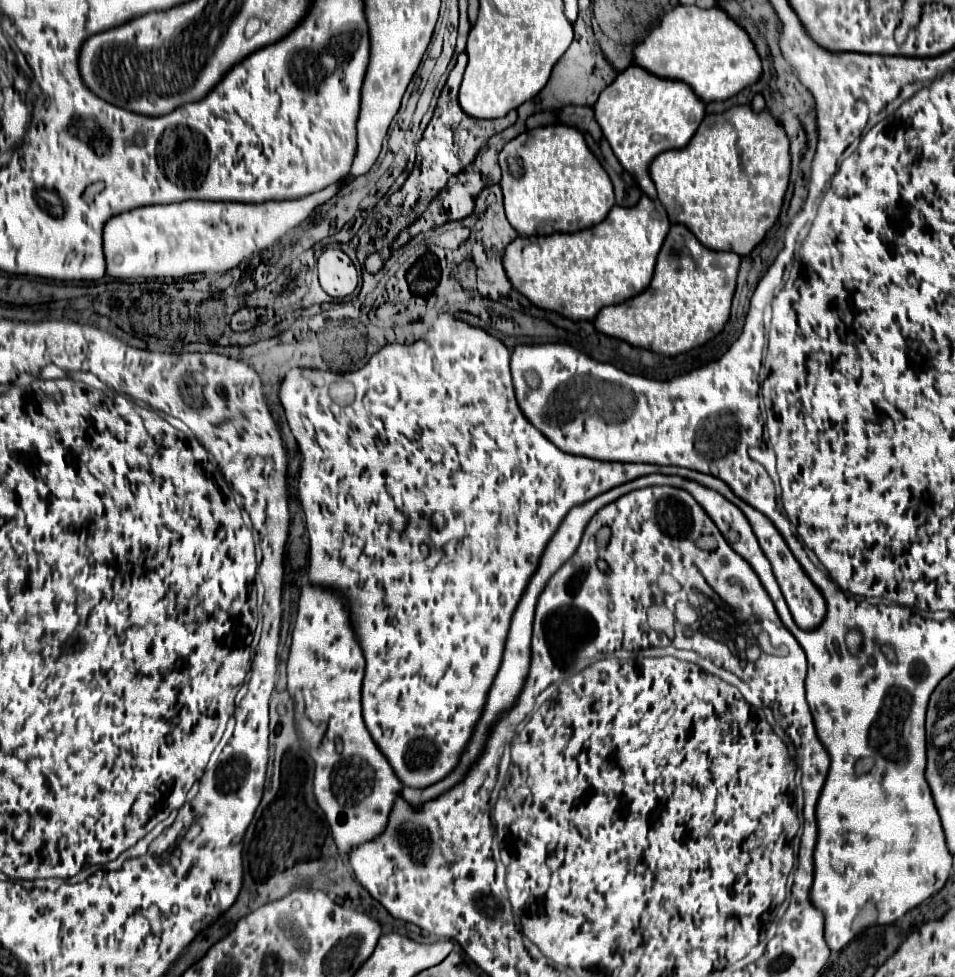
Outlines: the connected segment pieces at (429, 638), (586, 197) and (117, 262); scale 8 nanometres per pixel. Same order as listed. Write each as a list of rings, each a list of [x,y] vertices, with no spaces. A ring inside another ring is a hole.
[[[444,313],[444,315],[436,317],[432,327],[426,331],[424,339],[418,339],[412,345],[388,343],[378,353],[374,353],[362,369],[358,369],[350,375],[344,375],[344,379],[354,385],[354,393],[356,393],[354,401],[346,407],[340,407],[330,397],[330,385],[340,379],[340,375],[336,375],[336,373],[320,371],[320,369],[290,369],[280,385],[280,403],[284,407],[288,425],[292,429],[292,435],[296,437],[298,449],[302,453],[302,467],[300,467],[300,475],[298,475],[298,501],[302,505],[304,519],[306,519],[306,531],[310,537],[308,579],[310,579],[310,585],[330,589],[330,591],[338,593],[340,597],[344,597],[346,607],[350,611],[352,629],[356,633],[356,639],[358,639],[364,659],[366,659],[366,673],[364,673],[364,683],[362,683],[364,723],[366,723],[374,743],[378,745],[378,749],[384,753],[384,757],[392,765],[396,777],[402,781],[402,785],[414,787],[414,789],[424,789],[424,787],[430,787],[432,783],[442,781],[458,765],[458,759],[460,759],[462,751],[466,749],[470,735],[474,733],[474,723],[478,723],[478,719],[482,717],[482,707],[486,705],[486,691],[490,691],[490,683],[494,683],[494,675],[498,673],[498,667],[502,663],[504,643],[508,637],[508,627],[510,627],[512,615],[522,599],[522,593],[524,593],[530,577],[534,575],[534,571],[540,563],[544,547],[556,533],[558,525],[562,523],[562,519],[566,517],[566,513],[572,507],[582,505],[616,485],[628,483],[636,477],[650,475],[650,473],[666,473],[666,475],[680,475],[680,477],[698,481],[698,483],[718,491],[728,501],[732,501],[736,507],[740,507],[742,513],[748,517],[764,555],[772,563],[774,577],[782,589],[782,595],[790,607],[790,613],[792,613],[796,625],[806,631],[816,629],[826,615],[824,595],[818,591],[818,587],[810,581],[810,577],[802,571],[800,563],[788,551],[788,545],[782,539],[782,535],[778,533],[778,529],[774,527],[774,523],[766,515],[756,511],[754,507],[746,505],[740,497],[736,497],[724,481],[720,481],[714,475],[704,475],[704,473],[698,473],[692,469],[682,469],[682,467],[672,467],[672,465],[660,467],[660,465],[644,465],[644,463],[612,463],[612,461],[598,461],[598,459],[588,459],[588,457],[580,457],[580,455],[570,455],[570,453],[556,449],[546,437],[540,435],[540,431],[534,425],[528,423],[526,417],[522,417],[522,411],[514,397],[508,363],[510,363],[510,349],[498,337],[492,337],[484,329],[472,327],[466,321],[462,321],[450,313]],[[430,529],[432,531],[429,546],[433,549],[441,549],[452,540],[464,538],[464,543],[448,545],[442,551],[430,551],[426,547]]]
[[[546,125],[520,133],[500,151],[502,167],[502,193],[504,209],[510,225],[518,235],[550,235],[550,233],[576,233],[600,223],[614,205],[614,189],[608,173],[588,149],[584,135],[570,125]]]
[[[336,187],[324,189],[324,199],[318,193],[292,201],[264,201],[264,203],[224,203],[224,201],[180,201],[172,205],[146,205],[108,219],[104,227],[106,273],[116,279],[138,277],[184,277],[192,273],[226,273],[256,251],[272,247],[284,233],[298,227],[314,207],[326,203],[336,195]]]

